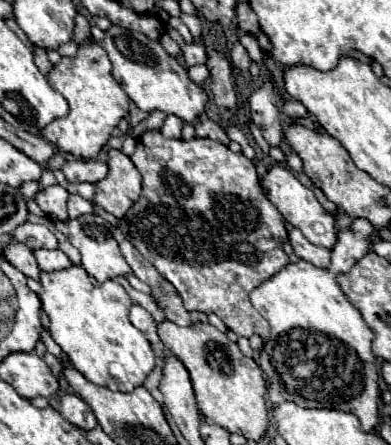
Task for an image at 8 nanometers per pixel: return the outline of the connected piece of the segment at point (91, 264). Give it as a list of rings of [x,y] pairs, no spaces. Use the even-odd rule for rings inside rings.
[[[96,214],[74,218],[74,220],[66,220],[66,222],[56,222],[56,228],[64,236],[68,236],[68,240],[72,242],[72,246],[76,246],[80,250],[80,254],[82,254],[82,266],[86,268],[86,272],[90,276],[94,276],[98,282],[104,282],[104,280],[110,280],[110,278],[116,278],[116,276],[124,276],[124,274],[130,272],[128,262],[122,258],[122,254],[118,250],[116,238],[108,232],[106,226],[108,224],[100,216],[96,216]]]

